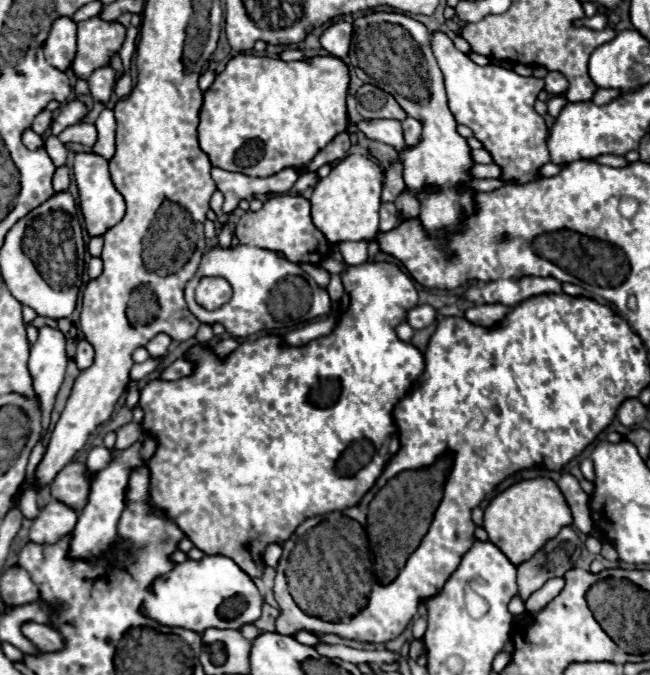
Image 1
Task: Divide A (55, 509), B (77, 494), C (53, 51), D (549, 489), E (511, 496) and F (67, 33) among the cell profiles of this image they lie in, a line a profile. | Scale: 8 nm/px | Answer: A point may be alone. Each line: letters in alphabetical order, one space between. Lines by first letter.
A
B
C F
D E

